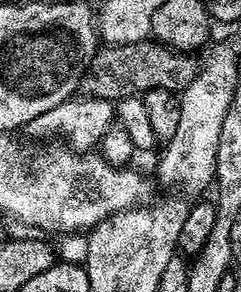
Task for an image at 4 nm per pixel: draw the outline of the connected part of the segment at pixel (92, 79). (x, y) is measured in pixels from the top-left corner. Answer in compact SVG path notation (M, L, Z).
M152 38L142 42L130 42L129 44L100 46L97 47L96 52L92 56L90 71L82 81L82 88L87 95L93 96L95 100L110 100L113 102L119 102L131 96L143 97L145 92L155 88L165 88L179 94L183 92L186 86L190 86L190 82L194 82L198 67L198 60L195 60L196 58L195 55L168 48Z

